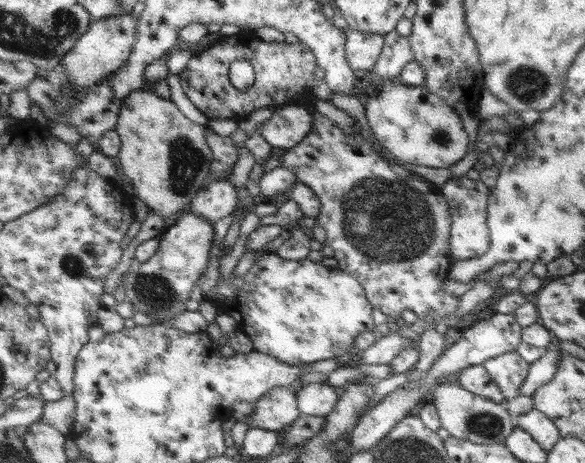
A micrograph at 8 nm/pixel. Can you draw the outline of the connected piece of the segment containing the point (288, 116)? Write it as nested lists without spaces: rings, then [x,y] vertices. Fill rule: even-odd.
[[[304,102],[284,106],[275,109],[272,118],[260,126],[258,131],[273,147],[289,150],[298,146],[311,131],[314,113],[314,107]]]

